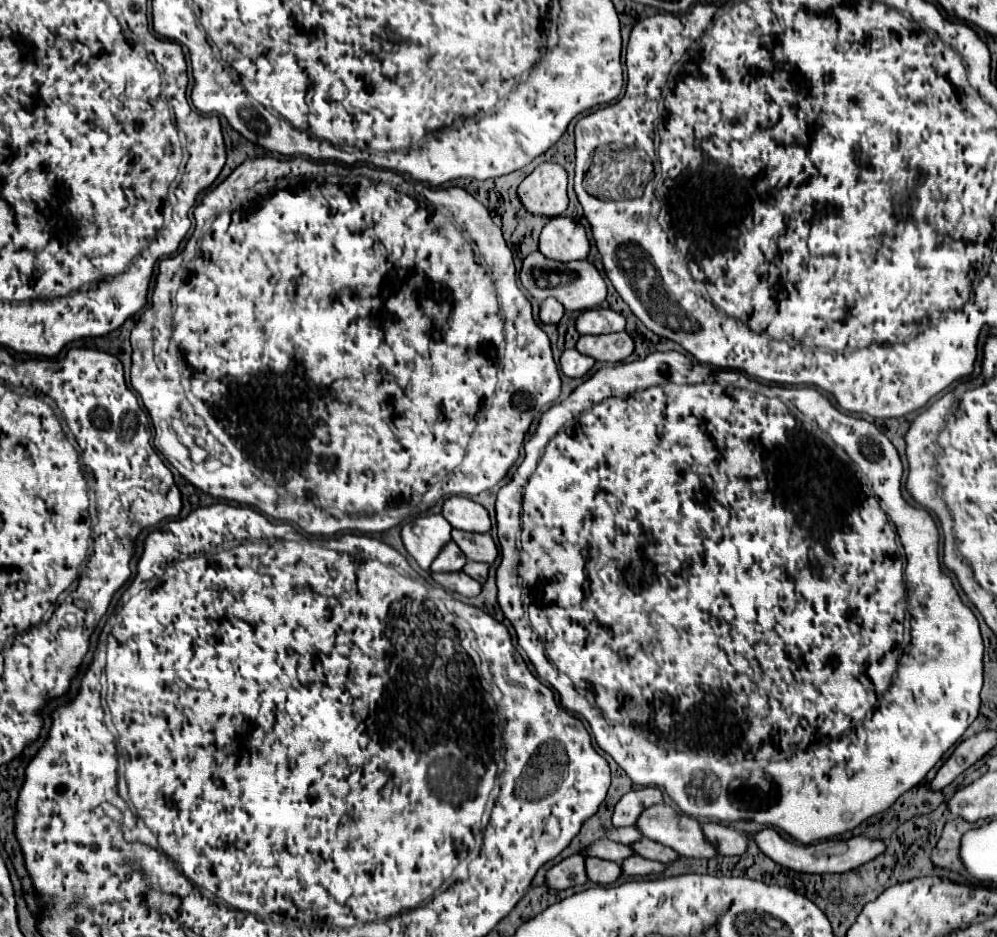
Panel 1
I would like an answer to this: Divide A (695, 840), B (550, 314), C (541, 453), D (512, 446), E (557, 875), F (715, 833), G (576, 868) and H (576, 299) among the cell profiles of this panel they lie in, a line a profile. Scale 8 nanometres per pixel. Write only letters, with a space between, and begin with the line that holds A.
A
B
C
D
E G
F
H

